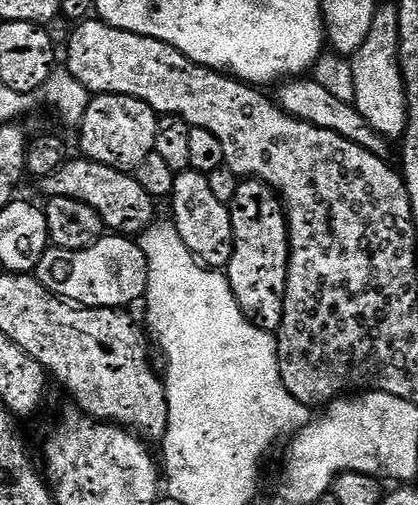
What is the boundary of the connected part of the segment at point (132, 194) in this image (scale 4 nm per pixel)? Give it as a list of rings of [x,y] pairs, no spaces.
[[[86,157],[78,158],[72,158],[49,177],[38,180],[37,187],[44,191],[44,196],[69,197],[89,205],[89,209],[93,209],[101,217],[108,232],[131,237],[146,230],[156,218],[157,203],[149,193],[145,193],[145,189],[141,189],[134,174],[94,163]]]

